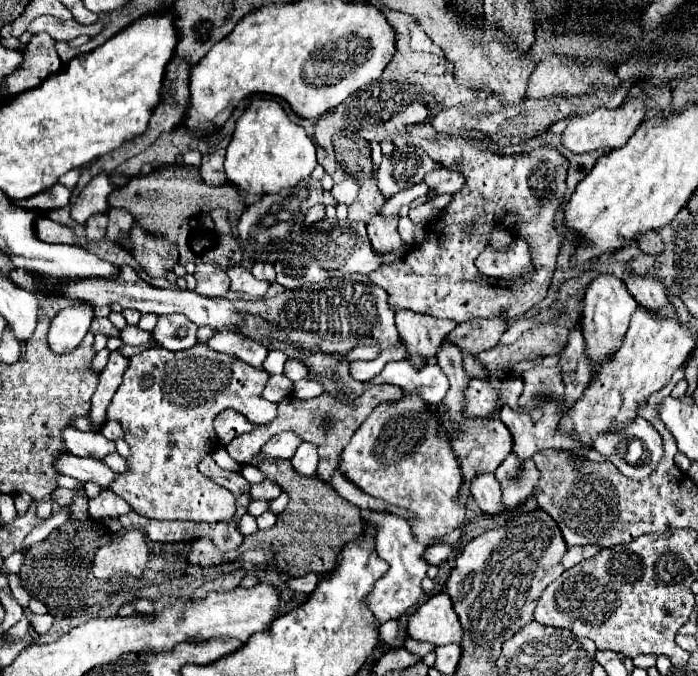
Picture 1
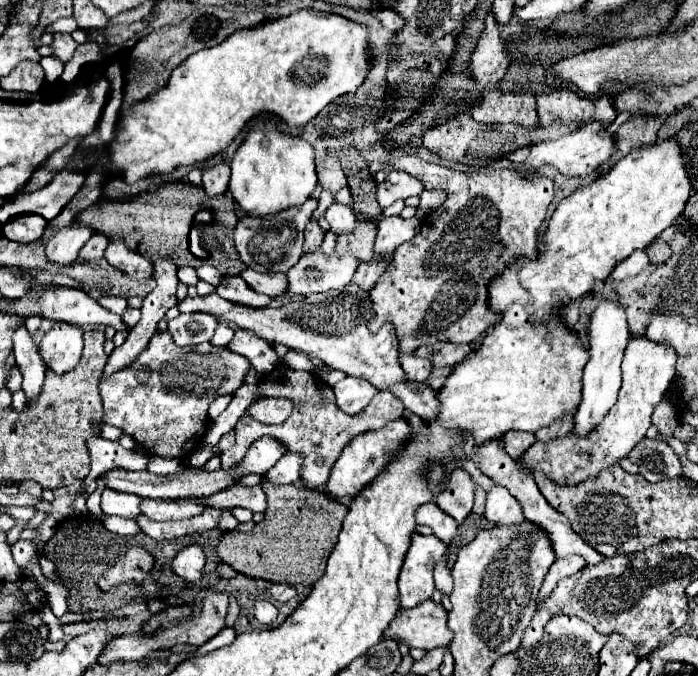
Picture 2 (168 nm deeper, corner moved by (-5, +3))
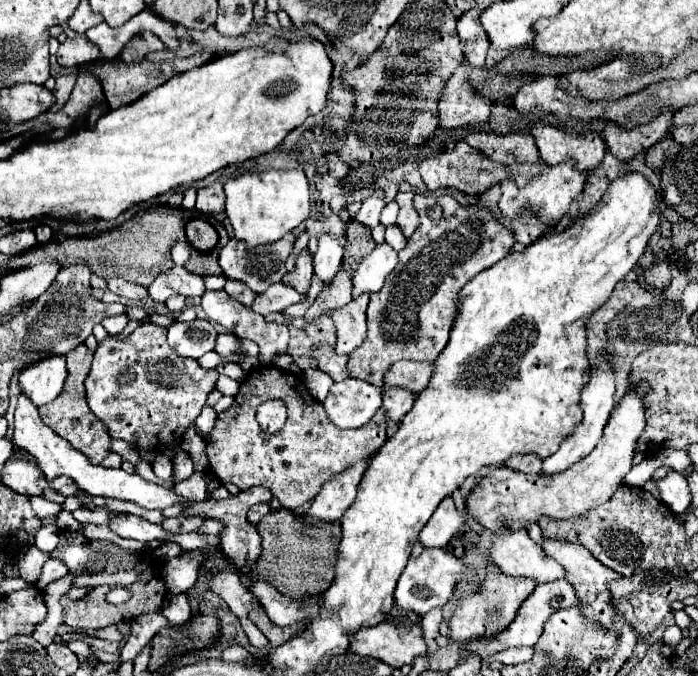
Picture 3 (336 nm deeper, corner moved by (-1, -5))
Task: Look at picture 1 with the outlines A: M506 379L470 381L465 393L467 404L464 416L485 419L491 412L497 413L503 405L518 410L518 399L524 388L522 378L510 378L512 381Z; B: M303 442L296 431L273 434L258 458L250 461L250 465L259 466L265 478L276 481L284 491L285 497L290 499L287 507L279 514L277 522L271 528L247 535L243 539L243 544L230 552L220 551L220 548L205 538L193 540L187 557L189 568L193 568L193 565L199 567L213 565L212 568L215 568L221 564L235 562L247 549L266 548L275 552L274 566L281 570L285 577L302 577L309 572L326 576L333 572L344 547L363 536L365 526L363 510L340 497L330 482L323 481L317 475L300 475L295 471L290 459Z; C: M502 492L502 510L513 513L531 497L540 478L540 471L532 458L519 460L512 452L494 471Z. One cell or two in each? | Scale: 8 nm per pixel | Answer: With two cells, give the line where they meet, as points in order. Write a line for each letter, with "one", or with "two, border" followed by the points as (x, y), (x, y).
A: one
B: two, border (289, 459), (262, 457), (258, 464)
C: one

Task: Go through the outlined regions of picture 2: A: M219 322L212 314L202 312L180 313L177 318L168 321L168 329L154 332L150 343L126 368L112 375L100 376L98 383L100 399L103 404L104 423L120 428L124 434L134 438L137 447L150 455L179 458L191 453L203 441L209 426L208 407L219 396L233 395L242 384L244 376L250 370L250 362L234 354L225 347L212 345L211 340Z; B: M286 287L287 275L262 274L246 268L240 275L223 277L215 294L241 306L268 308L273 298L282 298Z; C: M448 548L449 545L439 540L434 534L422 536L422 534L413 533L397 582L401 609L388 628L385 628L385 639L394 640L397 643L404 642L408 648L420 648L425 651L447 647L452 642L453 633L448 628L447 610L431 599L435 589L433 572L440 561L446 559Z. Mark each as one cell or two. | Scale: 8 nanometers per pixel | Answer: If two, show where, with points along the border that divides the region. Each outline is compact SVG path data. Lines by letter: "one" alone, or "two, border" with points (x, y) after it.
A: two, border (167, 329), (171, 338), (180, 346), (191, 346), (203, 341), (210, 341)
B: two, border (239, 276), (253, 290), (272, 298)
C: two, border (430, 599), (424, 599), (414, 607), (401, 608)

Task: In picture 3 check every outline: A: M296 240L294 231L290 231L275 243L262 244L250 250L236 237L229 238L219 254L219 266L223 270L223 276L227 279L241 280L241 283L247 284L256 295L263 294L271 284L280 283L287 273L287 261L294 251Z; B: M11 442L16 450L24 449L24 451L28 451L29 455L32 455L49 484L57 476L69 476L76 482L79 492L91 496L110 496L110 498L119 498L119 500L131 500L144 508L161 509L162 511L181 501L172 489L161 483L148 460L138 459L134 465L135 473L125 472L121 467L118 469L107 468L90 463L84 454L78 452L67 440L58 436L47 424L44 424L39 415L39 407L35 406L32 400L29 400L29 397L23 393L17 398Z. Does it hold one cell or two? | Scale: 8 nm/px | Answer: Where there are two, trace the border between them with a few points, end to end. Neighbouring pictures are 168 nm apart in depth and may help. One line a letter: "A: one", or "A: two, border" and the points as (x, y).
A: one
B: two, border (134, 473), (147, 481), (160, 483)

